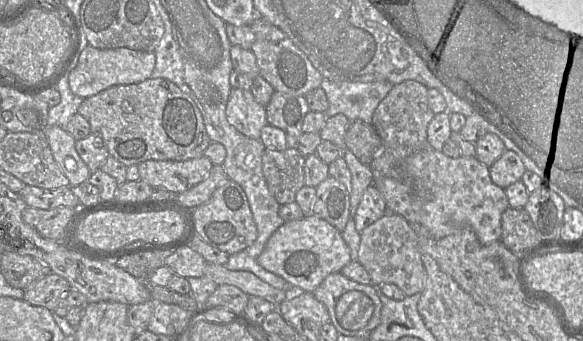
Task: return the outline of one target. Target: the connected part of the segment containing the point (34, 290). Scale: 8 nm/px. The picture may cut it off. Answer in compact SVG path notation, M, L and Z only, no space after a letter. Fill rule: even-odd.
M50 272L23 289L23 299L32 305L42 306L53 312L62 296L70 289L71 286L65 278Z

